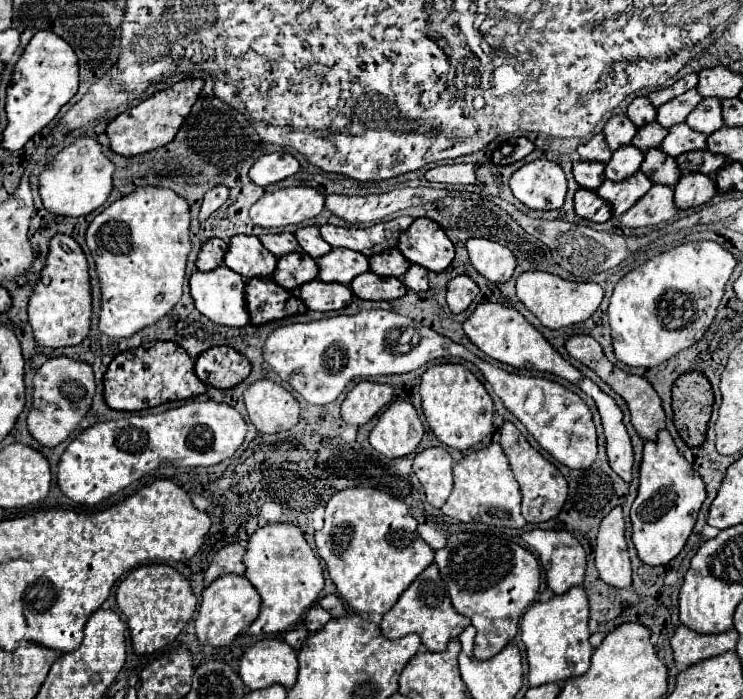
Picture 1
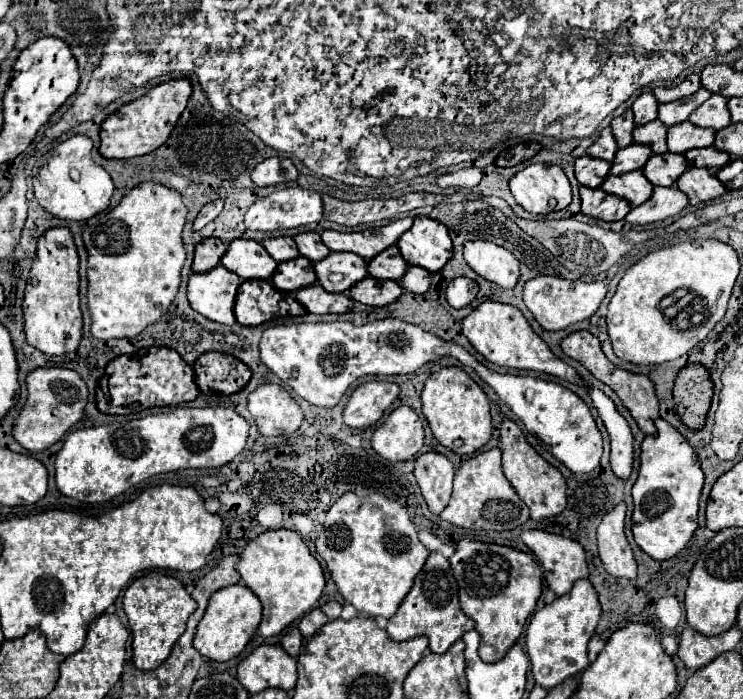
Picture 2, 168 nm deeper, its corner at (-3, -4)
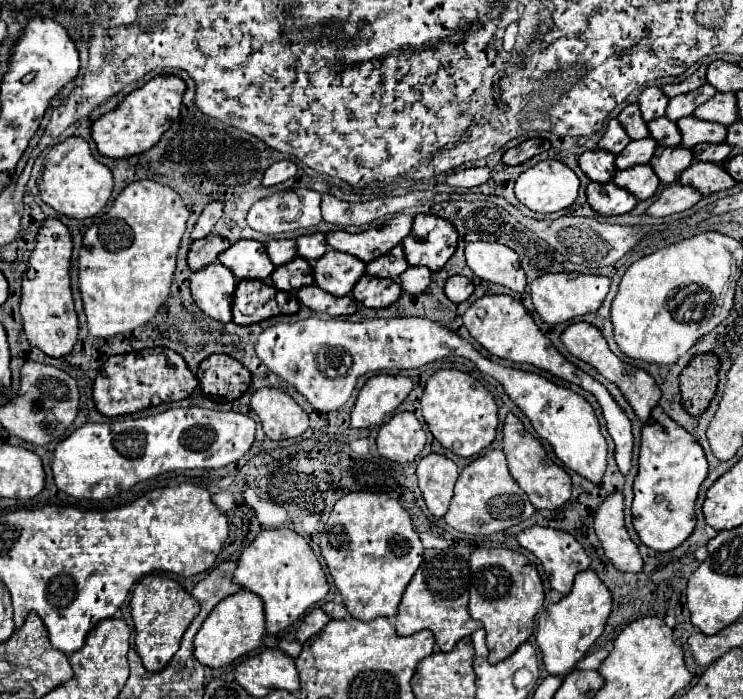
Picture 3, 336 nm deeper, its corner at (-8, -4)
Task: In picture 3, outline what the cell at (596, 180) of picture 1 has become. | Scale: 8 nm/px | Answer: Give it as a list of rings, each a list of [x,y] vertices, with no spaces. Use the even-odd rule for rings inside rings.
[[[588,151],[584,153],[580,159],[578,159],[578,165],[580,169],[586,173],[586,177],[590,181],[596,181],[596,183],[608,183],[612,181],[614,173],[616,173],[616,165],[614,165],[614,159],[616,155],[608,153],[608,151]]]

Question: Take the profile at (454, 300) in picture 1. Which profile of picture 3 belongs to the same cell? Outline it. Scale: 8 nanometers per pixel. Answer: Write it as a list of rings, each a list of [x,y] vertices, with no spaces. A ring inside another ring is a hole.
[[[454,275],[454,277],[450,277],[450,279],[446,281],[444,291],[446,291],[446,297],[448,297],[452,303],[462,303],[462,301],[466,301],[466,299],[472,295],[474,285],[472,285],[472,281],[470,281],[468,277]]]

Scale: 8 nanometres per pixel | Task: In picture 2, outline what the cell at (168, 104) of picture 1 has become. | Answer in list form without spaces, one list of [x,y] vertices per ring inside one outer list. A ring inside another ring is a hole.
[[[173,79],[155,85],[147,95],[119,107],[101,125],[101,155],[107,159],[129,159],[145,155],[161,147],[171,135],[175,121],[181,117],[191,95],[191,83],[187,79]]]

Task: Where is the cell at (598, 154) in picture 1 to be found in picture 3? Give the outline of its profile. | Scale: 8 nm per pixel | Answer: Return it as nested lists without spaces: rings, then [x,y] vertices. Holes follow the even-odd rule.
[[[610,119],[606,133],[604,133],[602,139],[598,141],[598,149],[610,151],[610,153],[618,155],[628,143],[630,143],[630,137],[626,135],[626,131],[620,127],[620,123],[618,123],[616,119]]]

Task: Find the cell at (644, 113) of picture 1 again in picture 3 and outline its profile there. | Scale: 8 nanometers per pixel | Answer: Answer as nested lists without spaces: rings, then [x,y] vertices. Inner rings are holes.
[[[648,87],[648,89],[644,89],[640,93],[638,105],[640,105],[642,119],[648,123],[648,121],[664,115],[666,105],[668,105],[668,97],[664,97],[664,93],[662,93],[660,87]]]

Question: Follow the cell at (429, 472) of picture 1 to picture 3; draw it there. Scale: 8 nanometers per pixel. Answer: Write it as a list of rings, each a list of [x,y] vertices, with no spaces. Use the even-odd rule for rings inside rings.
[[[430,453],[418,461],[416,475],[428,511],[434,517],[444,517],[458,479],[458,465],[444,455]]]

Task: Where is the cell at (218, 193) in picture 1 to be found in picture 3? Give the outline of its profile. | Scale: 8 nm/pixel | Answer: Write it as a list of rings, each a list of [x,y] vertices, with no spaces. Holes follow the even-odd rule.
[[[212,201],[210,205],[206,205],[206,209],[202,211],[202,215],[200,215],[200,219],[192,231],[192,239],[202,239],[212,231],[216,221],[222,217],[222,207],[224,205],[220,201]]]

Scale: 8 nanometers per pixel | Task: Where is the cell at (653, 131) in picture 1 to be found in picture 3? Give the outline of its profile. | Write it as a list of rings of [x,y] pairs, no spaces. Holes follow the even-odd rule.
[[[658,117],[648,123],[650,137],[658,141],[660,147],[676,147],[680,145],[680,131],[676,129],[674,121],[668,121],[666,117]]]

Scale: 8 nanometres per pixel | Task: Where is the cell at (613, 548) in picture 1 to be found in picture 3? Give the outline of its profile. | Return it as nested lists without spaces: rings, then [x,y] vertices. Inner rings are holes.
[[[614,493],[600,505],[594,519],[596,535],[604,547],[606,557],[620,571],[642,571],[642,557],[636,543],[630,539],[624,527],[624,495]]]

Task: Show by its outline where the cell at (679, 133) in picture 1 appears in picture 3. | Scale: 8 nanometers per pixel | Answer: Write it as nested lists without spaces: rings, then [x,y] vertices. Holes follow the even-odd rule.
[[[682,117],[676,121],[680,135],[682,135],[682,147],[690,149],[698,143],[724,143],[726,141],[726,127],[712,121],[700,121],[696,117]]]

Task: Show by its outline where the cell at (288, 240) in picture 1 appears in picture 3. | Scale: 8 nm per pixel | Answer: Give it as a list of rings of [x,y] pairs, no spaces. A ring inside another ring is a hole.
[[[274,239],[274,241],[270,241],[270,243],[266,245],[266,249],[268,249],[270,261],[272,261],[276,267],[292,261],[292,259],[298,255],[296,241],[294,241],[294,239]]]

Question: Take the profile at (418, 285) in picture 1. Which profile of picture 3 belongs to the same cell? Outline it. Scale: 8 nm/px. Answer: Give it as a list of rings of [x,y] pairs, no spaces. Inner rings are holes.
[[[408,267],[400,277],[400,285],[406,293],[420,293],[430,285],[430,275],[428,267]]]

